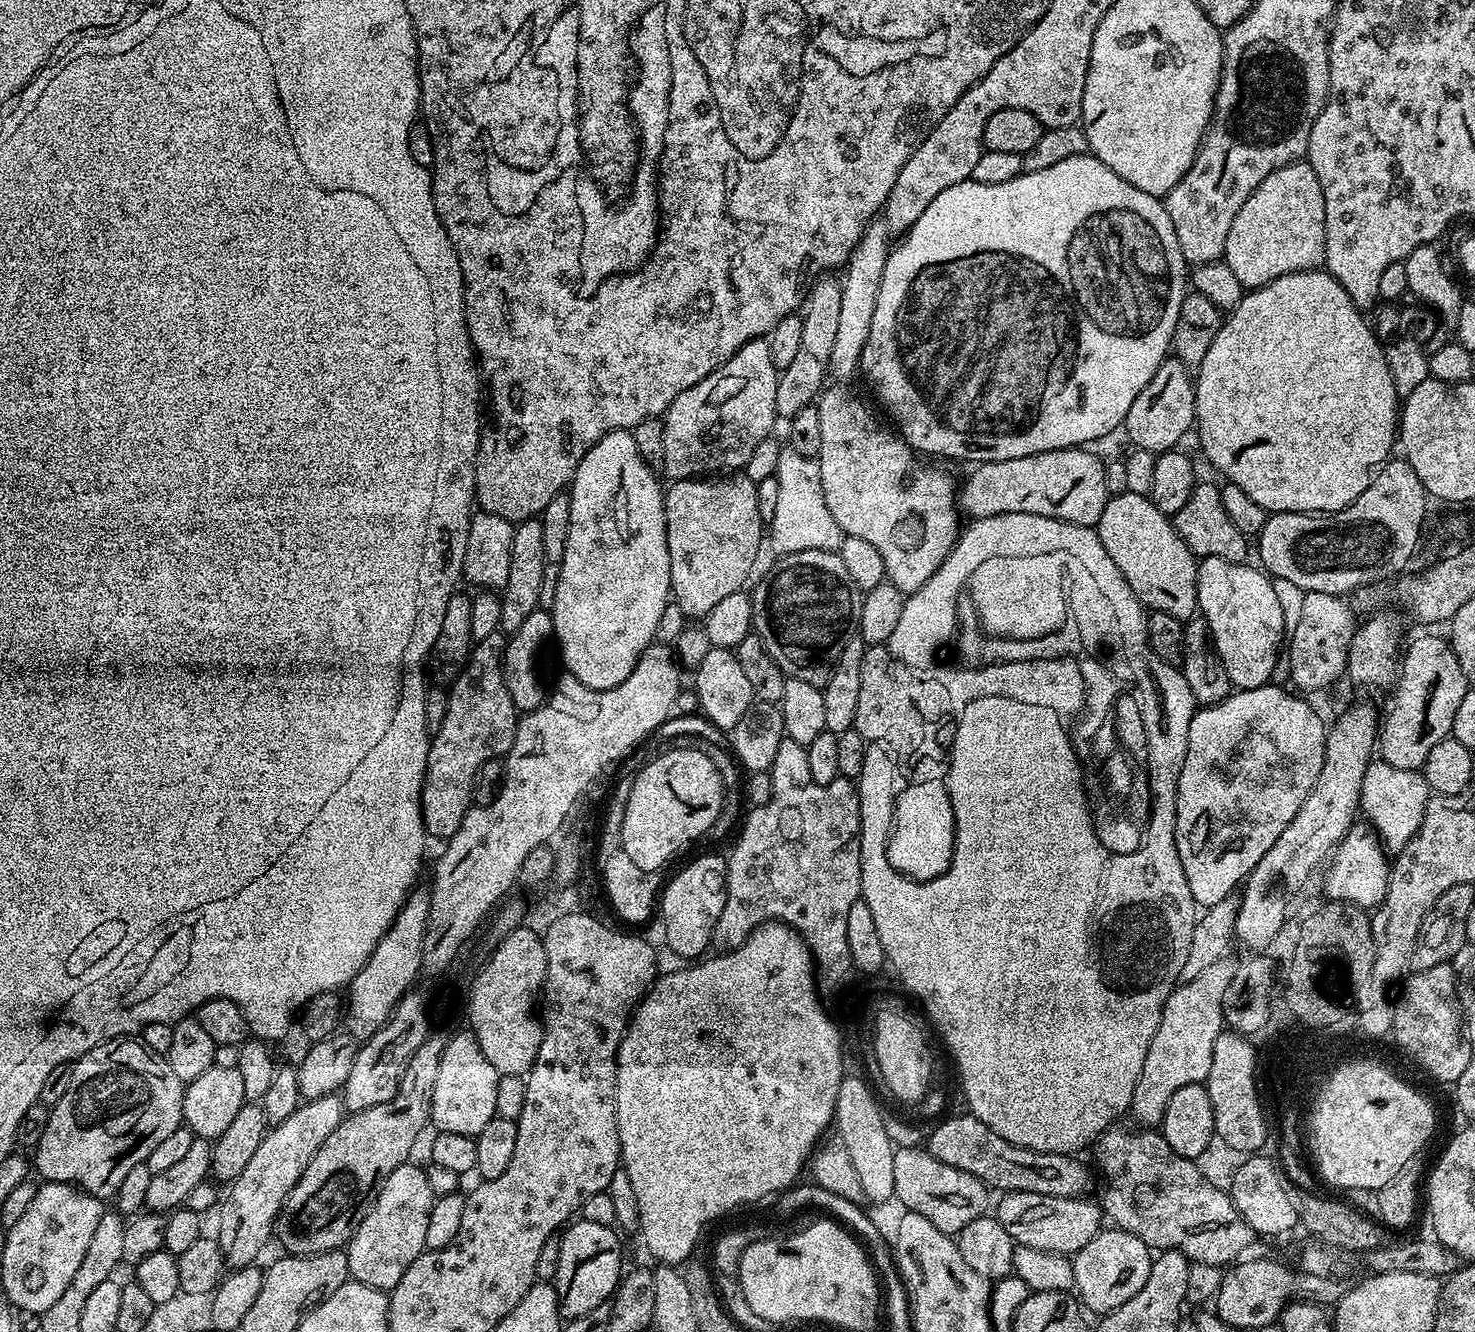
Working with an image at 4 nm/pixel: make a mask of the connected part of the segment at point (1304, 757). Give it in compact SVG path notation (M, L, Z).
M1269 682L1261 688L1246 688L1233 691L1222 702L1201 707L1190 722L1190 734L1186 746L1186 758L1182 762L1182 770L1178 774L1176 787L1176 821L1174 822L1174 838L1178 846L1178 858L1182 858L1182 870L1186 874L1186 886L1190 886L1190 894L1199 906L1203 900L1208 900L1208 892L1216 892L1216 888L1229 888L1232 893L1241 887L1240 881L1240 840L1273 840L1278 842L1278 834L1294 822L1294 814L1298 814L1302 802L1306 802L1306 794L1314 790L1314 782L1318 782L1318 773L1322 770L1324 761L1324 737L1326 723L1307 704L1303 695L1295 691L1287 692L1284 688L1275 688L1275 683Z

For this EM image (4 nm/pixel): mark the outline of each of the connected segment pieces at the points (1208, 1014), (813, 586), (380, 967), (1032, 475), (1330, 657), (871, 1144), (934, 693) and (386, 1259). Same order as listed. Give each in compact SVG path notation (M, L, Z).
M1231 955L1223 956L1208 969L1202 970L1198 978L1192 978L1177 983L1167 1000L1163 1001L1160 1010L1160 1025L1154 1030L1154 1038L1150 1042L1150 1050L1146 1054L1146 1062L1142 1062L1142 1074L1138 1078L1138 1086L1134 1086L1134 1098L1130 1116L1137 1120L1140 1126L1160 1126L1164 1123L1166 1106L1170 1106L1170 1098L1182 1086L1204 1084L1210 1074L1210 1058L1214 1058L1214 1042L1218 1034L1225 1031L1224 999L1232 987L1232 979L1238 967L1237 961L1232 961Z
M802 550L789 556L780 556L777 561L757 582L756 589L750 592L755 635L762 638L770 658L778 662L785 677L810 682L810 686L823 690L826 682L830 682L832 665L844 649L844 643L857 631L862 593L854 586L854 582L850 582L850 573L842 563L839 551Z
M416 890L409 895L399 914L386 930L386 934L374 946L374 954L358 970L358 974L347 985L346 1032L357 1042L370 1039L382 1026L392 1019L396 1003L413 987L416 975L422 972L422 938L426 938L426 922L430 914L430 895Z
M1087 447L1059 448L1046 450L1038 454L1030 454L1026 458L1006 458L1005 460L985 460L977 463L976 468L964 484L958 488L958 507L965 517L972 520L990 518L1007 512L1018 514L1038 514L1046 518L1054 518L1062 522L1070 522L1087 528L1099 525L1102 510L1110 498L1107 492L1105 461L1100 461Z
M1321 591L1306 592L1303 610L1296 632L1289 637L1286 646L1288 672L1297 691L1309 694L1328 687L1347 671L1349 644L1358 627L1353 612L1341 597L1322 594Z
M845 1075L838 1086L838 1102L834 1117L834 1132L840 1143L846 1146L850 1154L850 1162L854 1162L854 1170L862 1182L864 1200L880 1204L883 1200L892 1200L894 1196L894 1154L896 1148L886 1136L885 1109L880 1109L876 1101L877 1093L873 1085L863 1075Z
M868 646L862 658L862 683L858 689L858 714L855 729L866 742L883 746L894 757L895 767L913 784L944 780L948 774L948 761L952 740L956 736L957 709L952 709L952 692L947 683L917 674L907 664L896 660L884 646Z
M409 1162L398 1166L398 1170L391 1172L376 1192L376 1201L372 1203L372 1208L366 1214L366 1218L362 1218L358 1230L346 1245L349 1277L358 1281L359 1284L381 1290L390 1290L398 1286L398 1278L406 1274L410 1262L414 1262L414 1258L418 1258L426 1250L424 1247L426 1225L430 1222L433 1199L428 1173L423 1167L420 1169L415 1162Z

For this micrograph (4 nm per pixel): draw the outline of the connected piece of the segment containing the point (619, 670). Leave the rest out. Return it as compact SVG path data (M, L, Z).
M619 428L610 434L606 434L589 450L582 458L582 462L576 468L576 473L570 485L570 526L566 534L566 550L562 554L560 563L560 577L556 593L552 596L550 611L552 614L553 639L558 644L560 656L565 666L563 668L588 689L612 689L620 685L633 672L634 666L640 660L641 654L648 645L655 641L658 621L662 618L662 610L670 603L672 587L670 586L670 550L666 542L666 514L664 513L665 489L655 480L653 469L638 454L638 446L634 442L631 431L627 428Z

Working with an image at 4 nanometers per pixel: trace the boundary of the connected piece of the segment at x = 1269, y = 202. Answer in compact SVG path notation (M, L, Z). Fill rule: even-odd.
M1307 162L1287 164L1269 174L1242 202L1242 210L1234 214L1230 234L1226 234L1222 259L1245 290L1261 288L1286 274L1319 269L1324 262L1325 238L1326 206L1318 174Z

